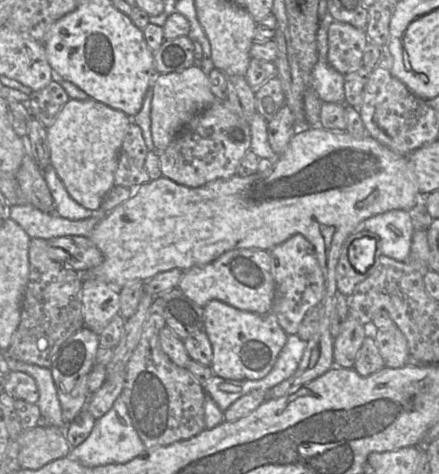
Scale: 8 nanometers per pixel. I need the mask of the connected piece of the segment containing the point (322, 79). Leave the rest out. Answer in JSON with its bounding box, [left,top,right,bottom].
[311,18,345,103]

